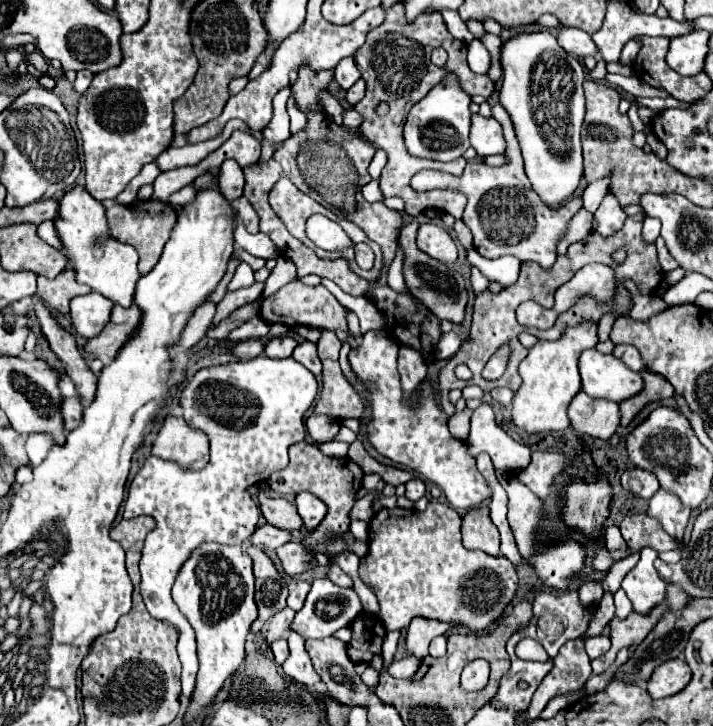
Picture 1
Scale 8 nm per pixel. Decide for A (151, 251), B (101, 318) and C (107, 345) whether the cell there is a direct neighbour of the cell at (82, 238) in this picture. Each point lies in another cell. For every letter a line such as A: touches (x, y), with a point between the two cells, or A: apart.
A: touches (119, 240)
B: touches (103, 295)
C: touches (123, 306)

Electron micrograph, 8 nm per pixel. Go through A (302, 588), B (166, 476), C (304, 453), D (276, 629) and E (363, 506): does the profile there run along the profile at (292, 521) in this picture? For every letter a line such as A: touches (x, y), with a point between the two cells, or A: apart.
A: apart
B: touches (257, 505)
C: touches (279, 496)
D: apart
E: apart

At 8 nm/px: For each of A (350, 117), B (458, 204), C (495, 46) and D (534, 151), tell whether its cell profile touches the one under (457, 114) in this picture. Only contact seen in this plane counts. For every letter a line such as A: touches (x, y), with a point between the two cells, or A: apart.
A: apart
B: touches (418, 101)
C: apart
D: apart

